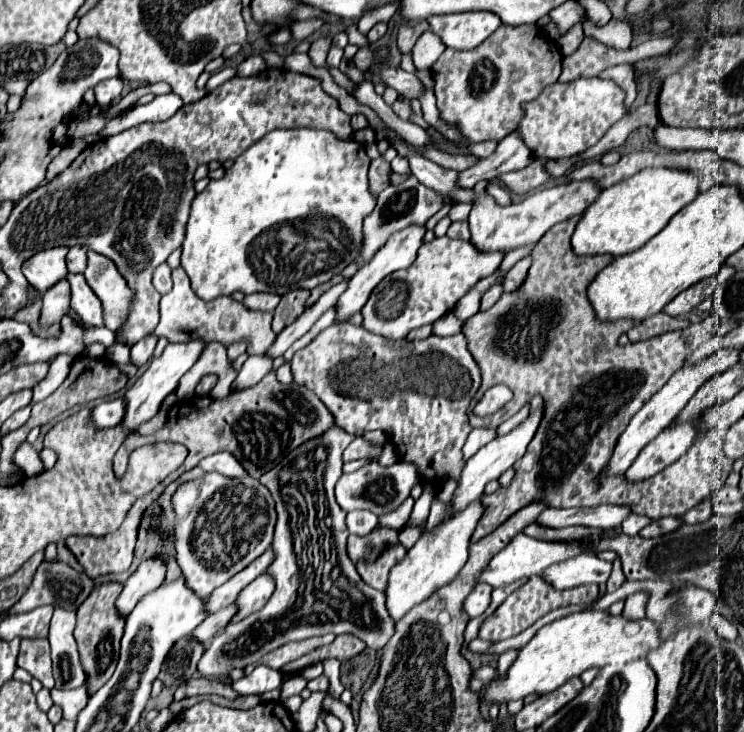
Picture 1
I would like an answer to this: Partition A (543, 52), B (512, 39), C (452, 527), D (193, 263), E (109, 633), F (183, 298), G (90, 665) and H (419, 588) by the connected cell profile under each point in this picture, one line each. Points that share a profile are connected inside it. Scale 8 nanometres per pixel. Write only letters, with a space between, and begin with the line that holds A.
A B
C H
D
E G
F

